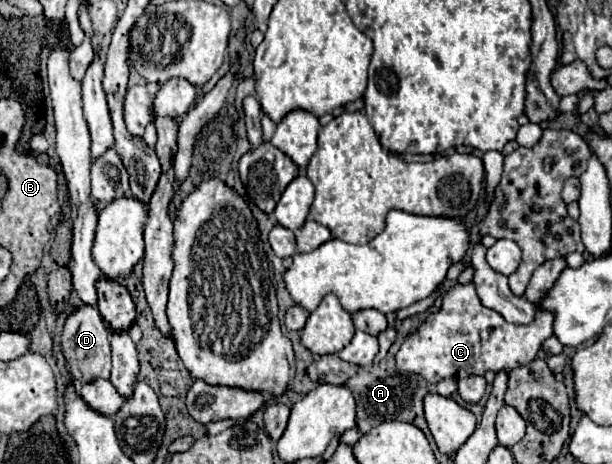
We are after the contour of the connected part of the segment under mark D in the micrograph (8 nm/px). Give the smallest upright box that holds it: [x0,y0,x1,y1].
[60,305,112,383]

